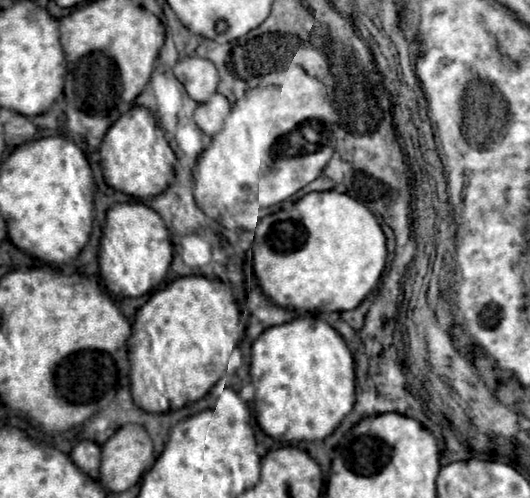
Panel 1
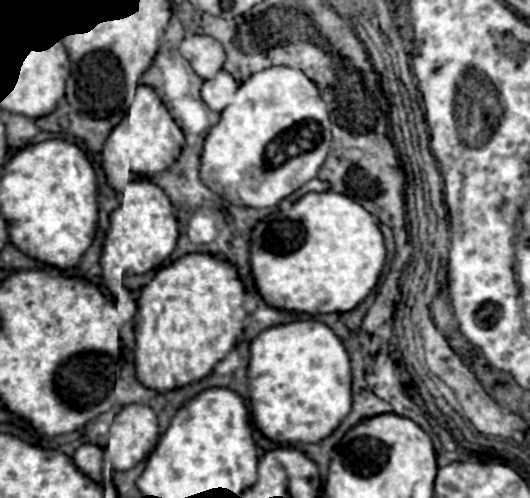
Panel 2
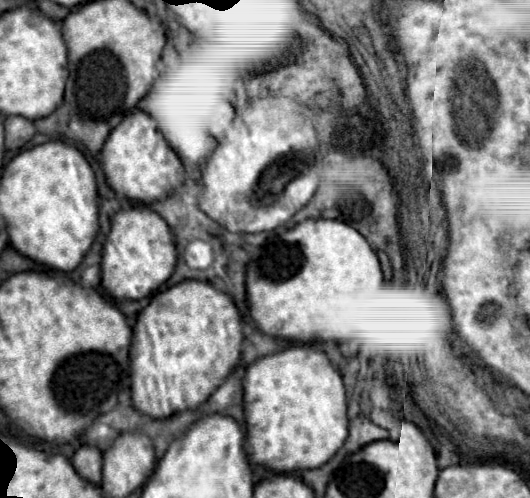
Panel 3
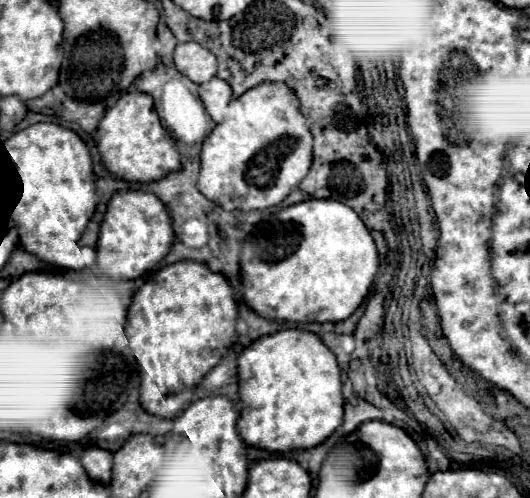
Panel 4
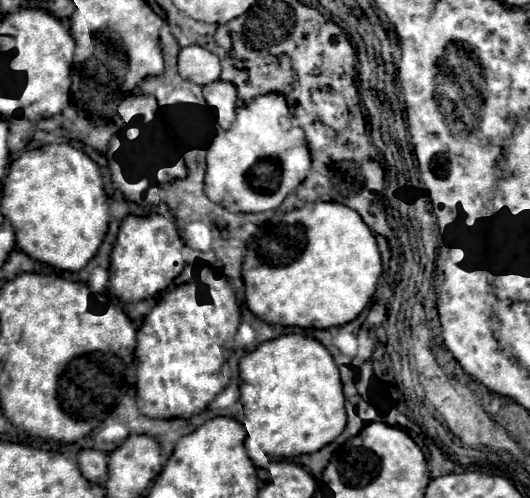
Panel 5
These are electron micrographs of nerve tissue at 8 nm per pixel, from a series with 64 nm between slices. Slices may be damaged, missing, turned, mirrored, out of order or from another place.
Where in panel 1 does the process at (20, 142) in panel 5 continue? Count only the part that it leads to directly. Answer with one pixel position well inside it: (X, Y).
(20, 130)

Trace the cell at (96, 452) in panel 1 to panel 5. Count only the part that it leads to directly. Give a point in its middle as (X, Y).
(94, 463)

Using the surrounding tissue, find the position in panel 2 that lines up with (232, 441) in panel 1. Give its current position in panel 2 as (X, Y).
(230, 441)

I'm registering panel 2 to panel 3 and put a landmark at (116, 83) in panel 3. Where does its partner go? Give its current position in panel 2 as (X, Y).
(117, 83)

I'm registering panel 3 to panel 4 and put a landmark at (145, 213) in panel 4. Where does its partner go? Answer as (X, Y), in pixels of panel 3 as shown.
(150, 235)

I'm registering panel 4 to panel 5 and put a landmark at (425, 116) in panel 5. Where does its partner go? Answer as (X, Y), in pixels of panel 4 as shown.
(422, 114)

